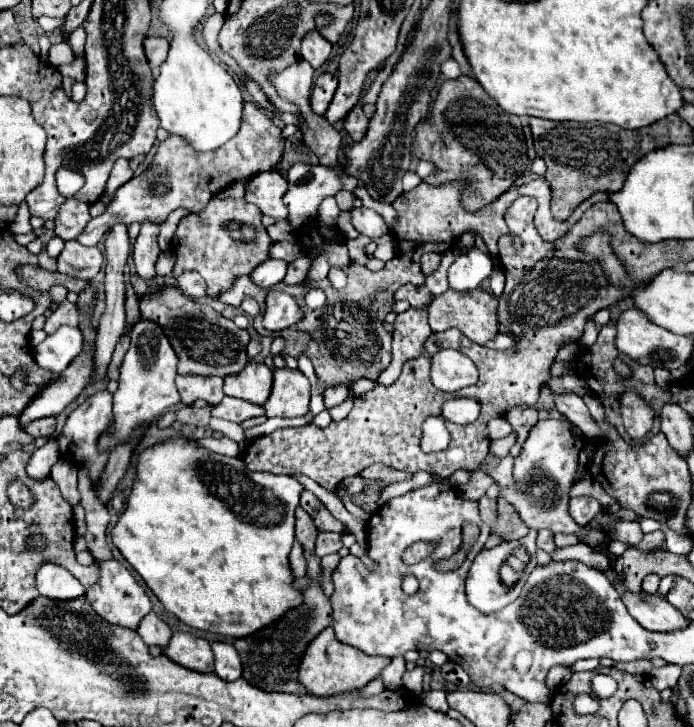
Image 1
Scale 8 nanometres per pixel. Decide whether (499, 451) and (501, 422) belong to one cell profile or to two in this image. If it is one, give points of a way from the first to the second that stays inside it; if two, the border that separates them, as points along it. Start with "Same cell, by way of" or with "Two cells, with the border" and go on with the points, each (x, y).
Two cells, with the border (491, 440), (503, 439), (504, 437), (507, 437), (508, 435), (510, 435), (510, 433), (513, 432)

